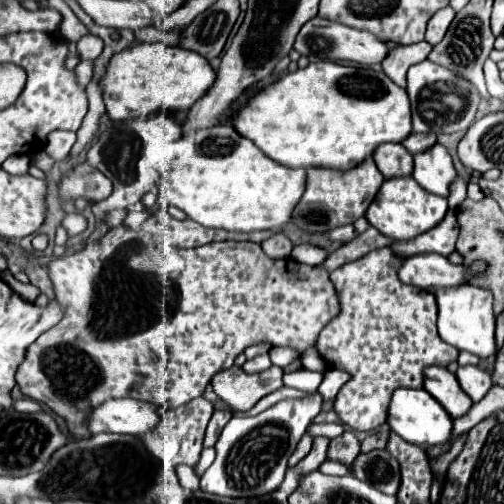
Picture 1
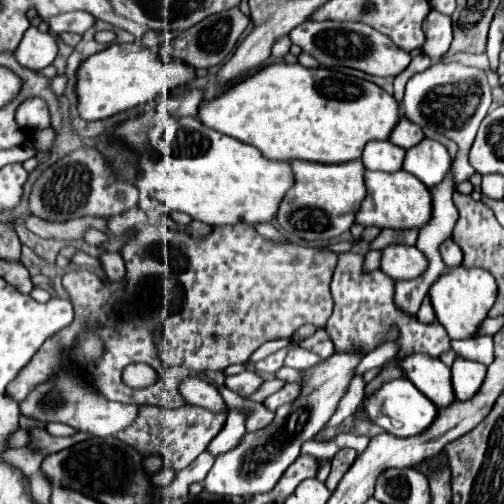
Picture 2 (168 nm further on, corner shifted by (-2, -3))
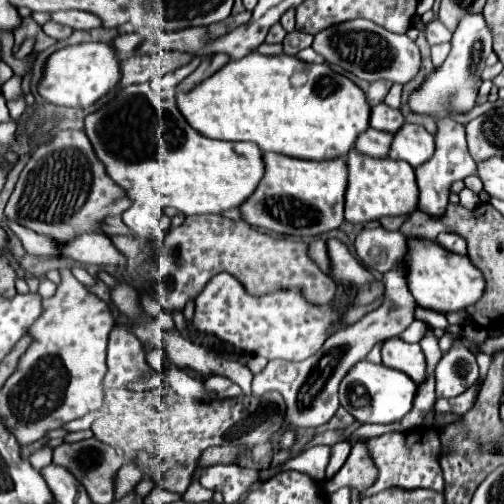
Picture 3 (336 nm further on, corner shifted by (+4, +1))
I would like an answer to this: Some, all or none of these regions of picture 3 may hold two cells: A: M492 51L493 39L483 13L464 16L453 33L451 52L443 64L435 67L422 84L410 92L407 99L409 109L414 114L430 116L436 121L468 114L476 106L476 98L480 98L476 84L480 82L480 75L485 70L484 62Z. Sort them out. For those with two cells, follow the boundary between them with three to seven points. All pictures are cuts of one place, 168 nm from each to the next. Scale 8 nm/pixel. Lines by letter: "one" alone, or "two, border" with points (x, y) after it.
A: one

